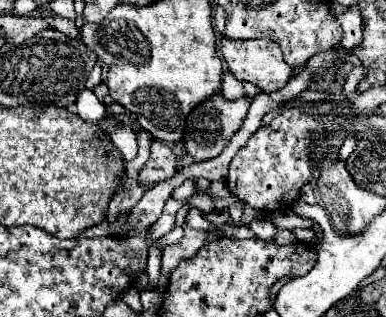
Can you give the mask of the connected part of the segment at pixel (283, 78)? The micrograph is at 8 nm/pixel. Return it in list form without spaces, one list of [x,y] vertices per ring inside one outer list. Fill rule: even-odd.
[[[222,38],[222,56],[228,64],[228,70],[240,80],[250,82],[262,88],[264,92],[276,92],[284,88],[292,78],[292,68],[282,60],[282,50],[278,42],[272,38],[260,38],[260,40],[230,40]]]

